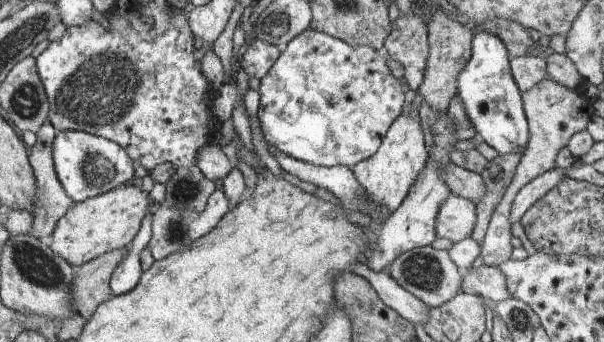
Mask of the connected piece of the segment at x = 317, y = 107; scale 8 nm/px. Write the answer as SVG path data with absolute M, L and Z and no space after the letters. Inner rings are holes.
M310 27L281 50L271 71L260 81L258 120L264 138L280 152L316 166L355 167L379 151L396 117L403 112L403 89L389 67L387 55L373 46L352 46Z

